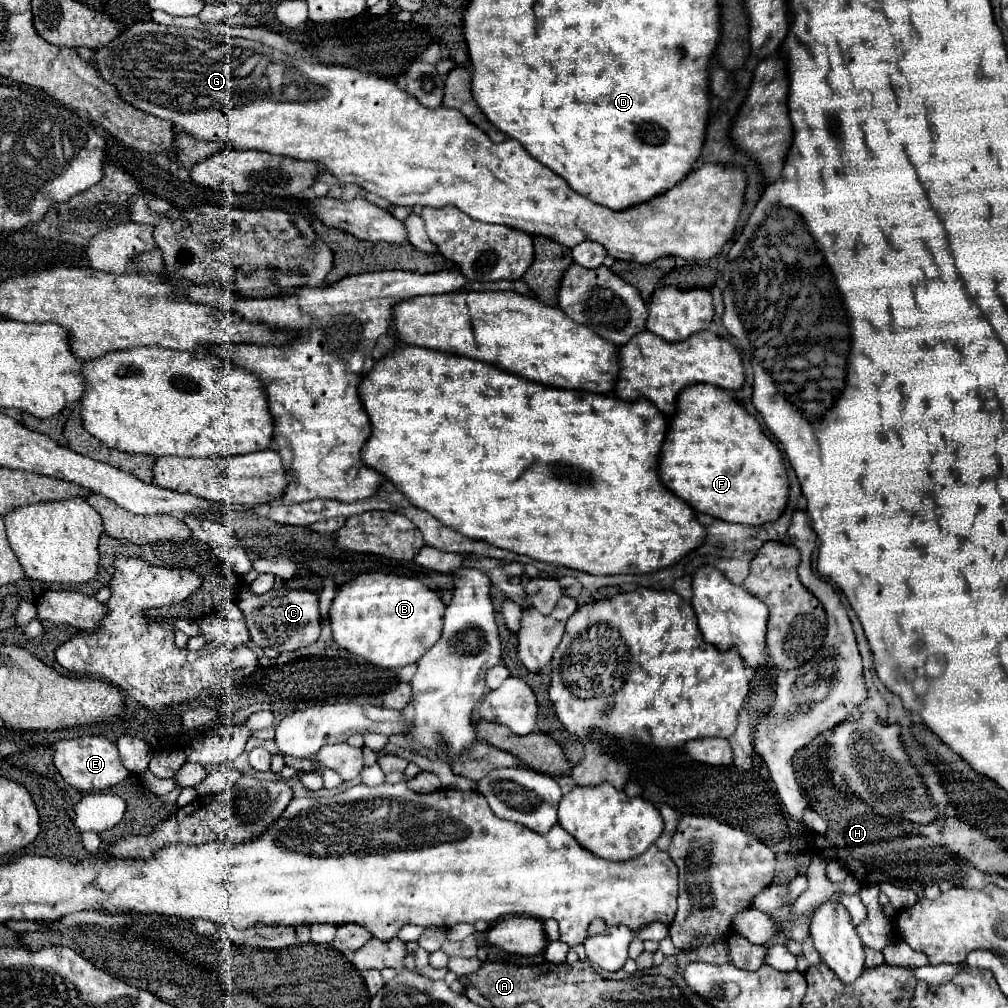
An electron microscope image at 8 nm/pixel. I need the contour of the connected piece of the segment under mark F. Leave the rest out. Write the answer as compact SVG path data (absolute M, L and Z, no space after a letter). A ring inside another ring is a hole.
M692 384L678 394L676 412L668 420L666 440L658 456L658 472L662 484L690 508L726 522L746 526L772 522L780 516L788 498L788 478L778 446L762 432L758 422L732 400L732 390L710 384Z

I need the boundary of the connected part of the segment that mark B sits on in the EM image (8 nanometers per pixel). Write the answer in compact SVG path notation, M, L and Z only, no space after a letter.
M370 572L342 584L330 604L328 620L334 642L380 668L414 664L442 636L444 604L419 579L393 573Z

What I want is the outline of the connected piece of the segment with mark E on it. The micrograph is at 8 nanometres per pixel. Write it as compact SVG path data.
M82 736L74 740L60 740L54 744L54 766L62 774L62 778L82 792L102 792L116 784L120 784L124 778L128 778L132 772L122 764L118 756L118 748L114 742L110 742L104 736Z

